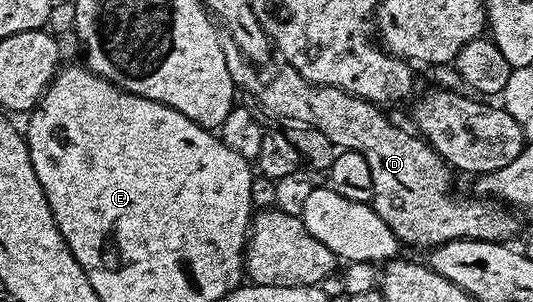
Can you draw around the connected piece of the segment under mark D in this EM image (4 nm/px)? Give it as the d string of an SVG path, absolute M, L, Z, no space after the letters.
M230 36L221 37L220 43L230 80L234 80L237 91L254 96L261 111L264 109L266 113L273 114L276 120L301 122L318 128L318 132L322 132L322 136L330 136L340 150L353 150L366 156L370 177L374 180L374 196L370 205L405 247L435 248L443 242L459 238L504 242L515 232L517 215L507 205L484 196L477 197L477 202L471 202L468 198L452 194L452 167L419 133L395 126L380 111L383 109L377 103L367 102L337 86L315 86L290 65L285 65L284 70L274 71L267 78L260 71L263 69L247 58Z

